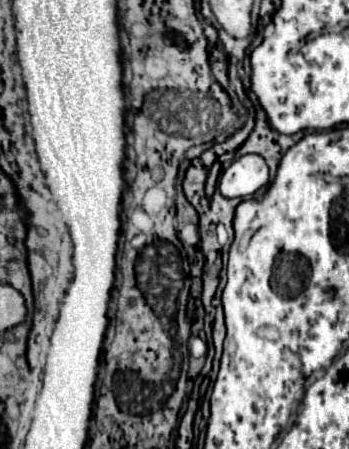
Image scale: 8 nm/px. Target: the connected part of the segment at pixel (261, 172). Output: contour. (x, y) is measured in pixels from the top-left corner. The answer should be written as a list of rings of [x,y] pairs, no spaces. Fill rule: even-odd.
[[[246,154],[232,162],[220,176],[220,194],[228,200],[248,198],[268,184],[268,166],[262,156]]]

